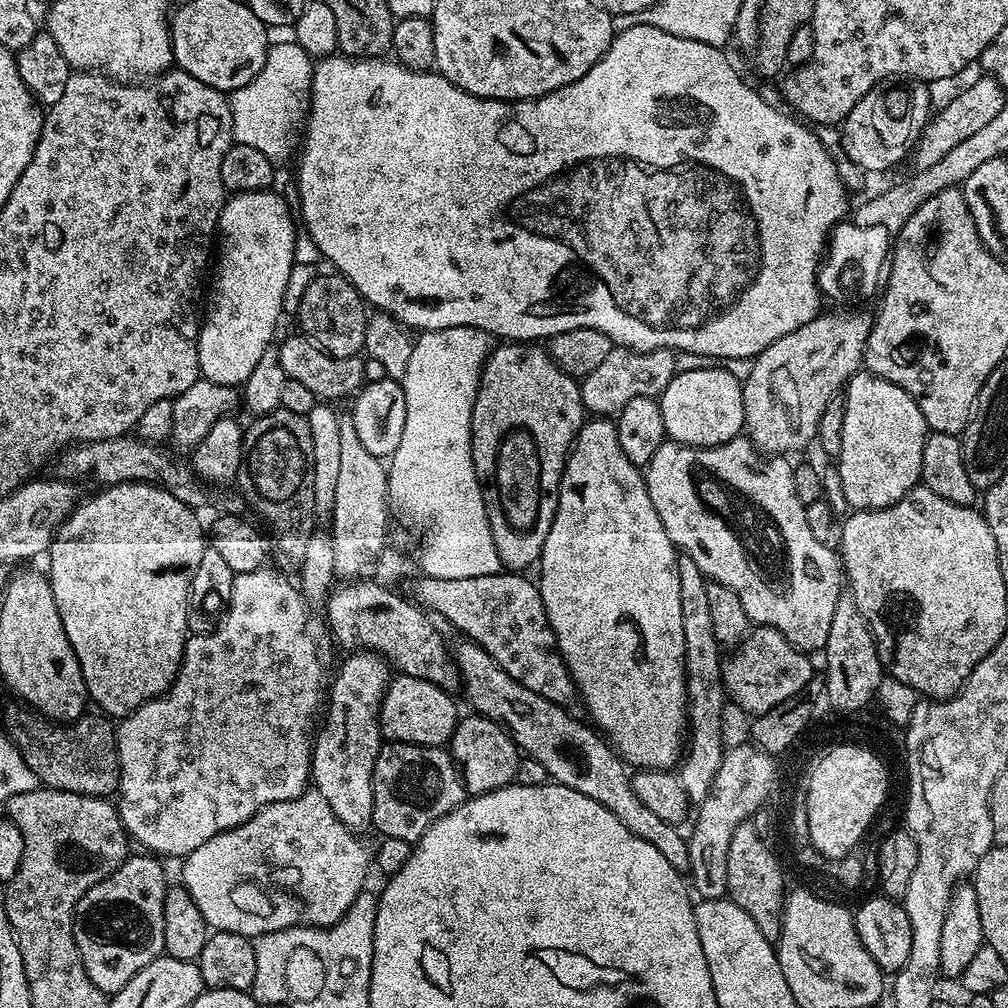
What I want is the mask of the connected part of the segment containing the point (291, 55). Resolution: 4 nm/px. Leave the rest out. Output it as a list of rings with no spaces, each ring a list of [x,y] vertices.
[[[295,42],[273,43],[266,54],[262,70],[246,86],[228,96],[232,115],[232,138],[235,143],[254,146],[274,162],[292,148],[292,135],[305,123],[312,102],[313,57]]]

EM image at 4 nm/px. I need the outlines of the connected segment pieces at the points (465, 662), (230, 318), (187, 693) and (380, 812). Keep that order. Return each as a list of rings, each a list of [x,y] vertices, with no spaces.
[[[467,638],[459,642],[461,644],[457,648],[451,649],[452,659],[456,661],[456,668],[460,671],[462,692],[468,695],[468,700],[472,703],[471,711],[486,716],[489,720],[502,721],[503,727],[512,737],[512,741],[516,743],[517,749],[523,755],[542,762],[542,766],[546,766],[549,777],[555,783],[565,784],[567,788],[578,790],[578,794],[586,794],[586,798],[594,798],[594,802],[606,806],[606,810],[610,810],[610,814],[618,817],[622,826],[626,826],[626,830],[630,830],[638,838],[655,846],[662,854],[662,858],[666,858],[666,862],[670,862],[670,866],[674,866],[677,872],[687,873],[689,871],[688,841],[685,833],[680,833],[681,829],[677,825],[662,822],[662,818],[658,818],[658,814],[654,814],[654,810],[649,810],[646,802],[638,798],[638,794],[632,788],[629,769],[625,761],[614,751],[613,745],[609,744],[599,731],[593,730],[587,723],[584,725],[582,721],[575,720],[571,716],[573,714],[571,711],[558,707],[554,702],[546,702],[546,698],[534,694],[534,690],[526,690],[526,686],[510,678],[510,674],[496,667],[494,658],[481,644],[475,644]]]
[[[276,190],[237,192],[225,199],[218,225],[220,269],[216,272],[216,293],[212,296],[212,309],[203,313],[198,338],[198,362],[203,379],[240,386],[250,378],[254,366],[258,366],[258,358],[273,343],[276,323],[284,312],[286,282],[290,282],[290,270],[298,263],[297,237],[298,229],[292,225],[288,204]]]
[[[272,566],[255,568],[249,572],[237,572],[234,586],[230,590],[230,602],[226,611],[219,617],[220,625],[213,632],[205,636],[189,635],[184,642],[184,657],[180,660],[180,669],[176,672],[168,691],[147,700],[142,706],[128,713],[119,721],[116,734],[116,749],[120,759],[120,787],[118,789],[118,811],[120,820],[124,824],[124,831],[133,841],[145,844],[145,849],[164,856],[177,856],[183,858],[190,855],[202,842],[246,822],[260,808],[267,804],[289,800],[301,796],[305,788],[309,787],[312,774],[312,745],[313,737],[308,736],[308,727],[312,724],[312,715],[316,707],[321,707],[322,692],[320,687],[325,687],[324,664],[320,661],[320,644],[308,625],[308,611],[310,605],[304,599],[304,593],[295,583],[292,584],[285,573]]]
[[[384,742],[374,762],[374,810],[372,824],[381,837],[397,836],[410,845],[435,820],[453,812],[466,799],[466,789],[456,761],[443,747],[434,744],[397,744]]]

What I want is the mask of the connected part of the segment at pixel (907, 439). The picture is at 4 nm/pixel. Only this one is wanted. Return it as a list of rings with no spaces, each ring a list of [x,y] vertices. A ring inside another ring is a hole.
[[[867,370],[855,372],[842,395],[844,417],[838,463],[844,500],[852,510],[890,506],[921,483],[922,450],[930,435],[926,418],[922,418],[922,410],[909,392]]]

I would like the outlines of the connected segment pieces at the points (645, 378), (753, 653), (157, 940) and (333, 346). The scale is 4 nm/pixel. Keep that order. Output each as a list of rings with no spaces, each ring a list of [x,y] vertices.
[[[613,346],[610,354],[606,354],[605,360],[579,381],[584,411],[596,418],[615,418],[620,415],[626,402],[631,402],[633,398],[659,398],[676,373],[676,352],[671,348],[633,352],[630,348]]]
[[[756,626],[740,641],[732,657],[722,664],[722,679],[727,699],[739,707],[741,713],[753,709],[757,714],[786,702],[792,691],[803,693],[812,680],[812,664],[807,655],[778,630]]]
[[[129,855],[116,870],[98,882],[76,907],[74,942],[90,982],[106,994],[114,994],[164,952],[164,868],[155,855]]]
[[[332,270],[329,273],[329,276],[316,275],[310,286],[306,286],[306,294],[302,294],[298,313],[300,324],[305,328],[301,329],[332,356],[360,356],[365,351],[364,339],[369,318],[369,313],[364,312],[366,301],[360,291],[339,272]]]

